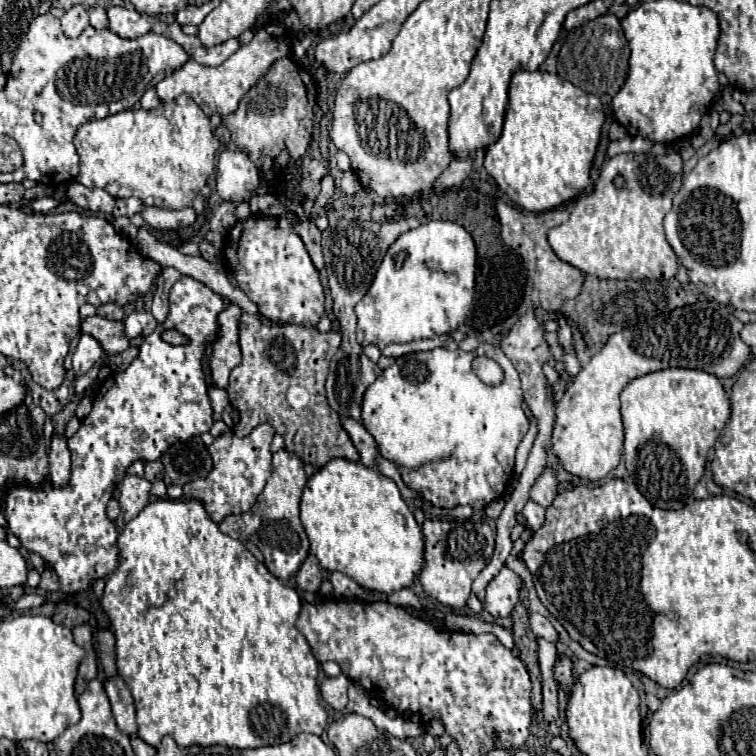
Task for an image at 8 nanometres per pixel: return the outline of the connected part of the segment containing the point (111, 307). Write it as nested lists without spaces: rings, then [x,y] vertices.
[[[107,303],[97,309],[97,314],[110,320],[122,321],[125,313],[122,307],[115,303]]]

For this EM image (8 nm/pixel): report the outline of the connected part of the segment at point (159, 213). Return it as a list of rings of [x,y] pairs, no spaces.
[[[145,205],[141,211],[143,219],[153,227],[153,229],[177,229],[177,227],[187,227],[195,221],[195,211],[193,207],[181,209],[181,211],[169,211],[169,209],[159,209],[159,207],[149,207]]]

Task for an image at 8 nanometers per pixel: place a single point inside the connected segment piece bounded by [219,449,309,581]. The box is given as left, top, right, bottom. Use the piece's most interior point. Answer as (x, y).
(273, 524)

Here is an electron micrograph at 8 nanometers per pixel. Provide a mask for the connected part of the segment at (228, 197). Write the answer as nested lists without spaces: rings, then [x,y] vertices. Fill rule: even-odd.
[[[221,151],[217,163],[217,193],[225,201],[247,201],[249,193],[259,185],[255,163],[243,151]]]

